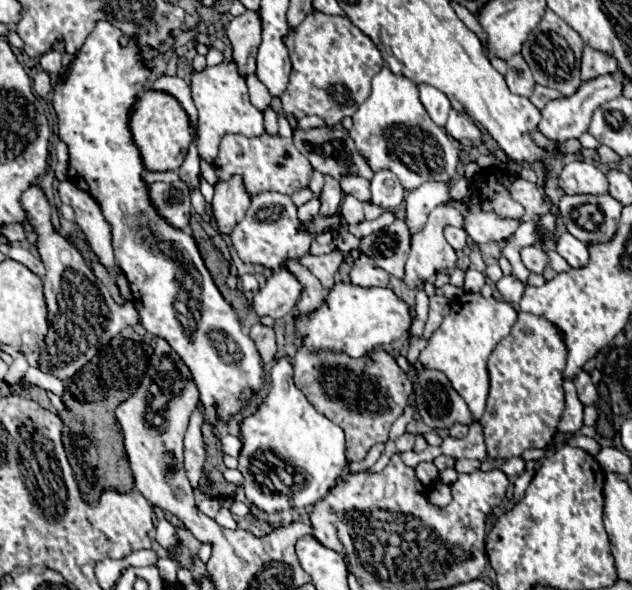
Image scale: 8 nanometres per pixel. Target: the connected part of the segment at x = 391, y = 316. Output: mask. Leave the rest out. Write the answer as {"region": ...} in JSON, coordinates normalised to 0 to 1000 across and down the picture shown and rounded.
{"region":[[[535,478],[519,495],[519,508],[487,539],[468,539],[468,563],[494,593],[551,597],[551,603],[576,603],[595,586],[617,583],[636,573],[652,549],[649,519],[630,505],[617,488],[570,488]]]}

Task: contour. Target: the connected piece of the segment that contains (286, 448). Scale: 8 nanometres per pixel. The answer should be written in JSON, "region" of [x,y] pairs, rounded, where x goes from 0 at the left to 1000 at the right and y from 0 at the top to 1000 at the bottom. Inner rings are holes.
{"region":[[[453,603],[437,607],[427,627],[427,658],[418,681],[408,688],[405,698],[389,705],[380,715],[380,739],[383,739],[383,763],[377,776],[377,797],[386,807],[386,834],[389,844],[415,868],[443,869],[446,885],[489,883],[481,871],[491,873],[495,856],[509,847],[519,831],[532,820],[535,807],[547,793],[549,778],[544,773],[544,732],[538,722],[522,715],[516,705],[503,702],[497,688],[484,678],[478,661],[462,644],[465,624]],[[405,763],[430,763],[440,776],[459,783],[468,797],[481,803],[481,819],[472,831],[457,837],[427,836],[418,837],[415,827],[405,820],[396,800],[396,773]],[[472,864],[475,864],[475,869]]]}

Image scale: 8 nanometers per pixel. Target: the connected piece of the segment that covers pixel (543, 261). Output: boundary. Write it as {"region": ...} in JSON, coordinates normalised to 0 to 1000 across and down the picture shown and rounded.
{"region":[[[832,417],[823,424],[823,434],[826,434],[826,444],[829,451],[839,458],[839,461],[858,464],[858,458],[867,451],[867,434],[858,420],[851,417]]]}

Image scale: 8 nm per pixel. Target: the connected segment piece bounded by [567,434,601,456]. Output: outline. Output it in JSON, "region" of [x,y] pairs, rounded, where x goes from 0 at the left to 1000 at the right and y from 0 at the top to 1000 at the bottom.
{"region":[[[910,736],[903,742],[900,742],[897,751],[902,753],[902,756],[922,761],[932,769],[937,769],[937,773],[943,773],[943,769],[948,766],[951,759],[945,747],[940,747],[934,741],[916,736]]]}

